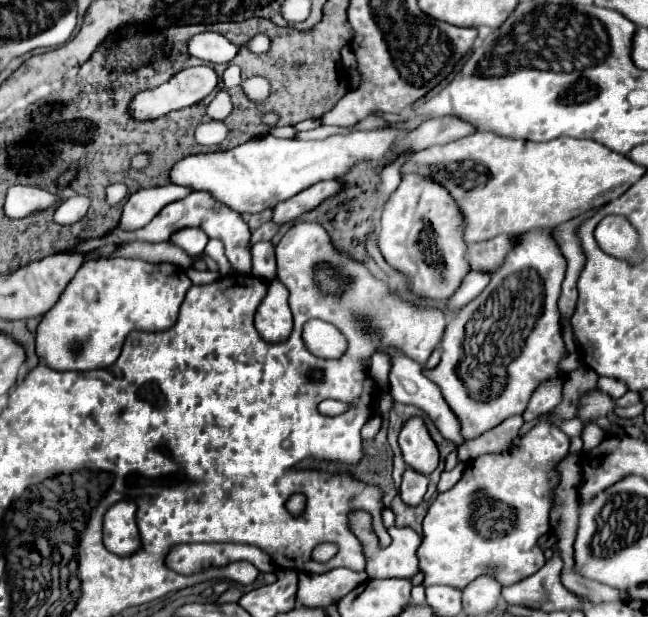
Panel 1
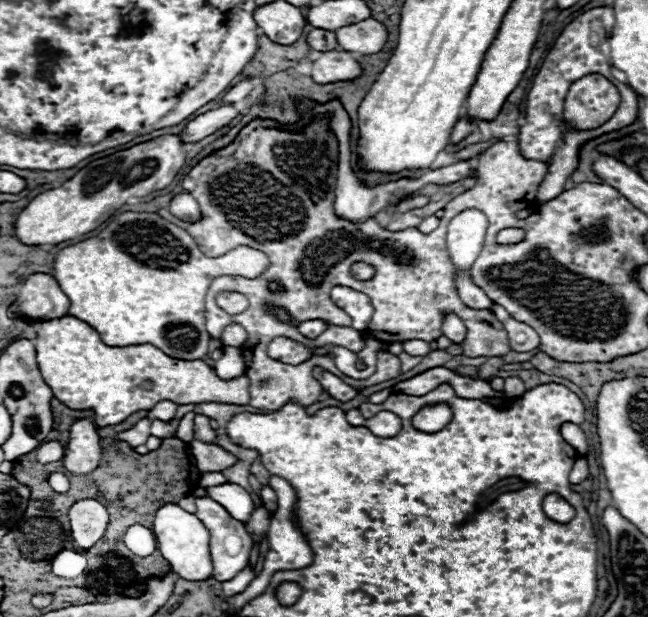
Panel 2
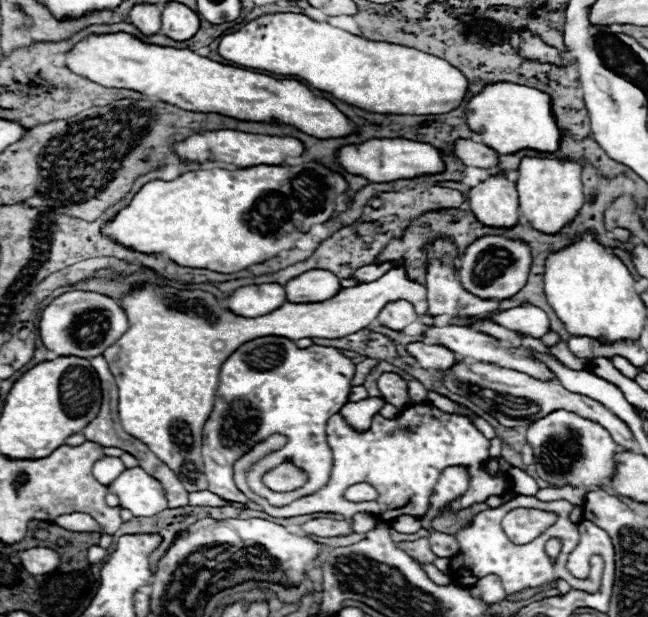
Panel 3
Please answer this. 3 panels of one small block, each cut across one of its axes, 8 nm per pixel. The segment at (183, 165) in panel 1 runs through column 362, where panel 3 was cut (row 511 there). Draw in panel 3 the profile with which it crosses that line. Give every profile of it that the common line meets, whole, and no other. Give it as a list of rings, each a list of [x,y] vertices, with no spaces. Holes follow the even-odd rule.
[[[140,466],[126,468],[106,488],[110,494],[116,494],[120,498],[120,506],[130,510],[134,516],[148,518],[168,508],[160,482],[156,482],[156,478],[146,474]]]

